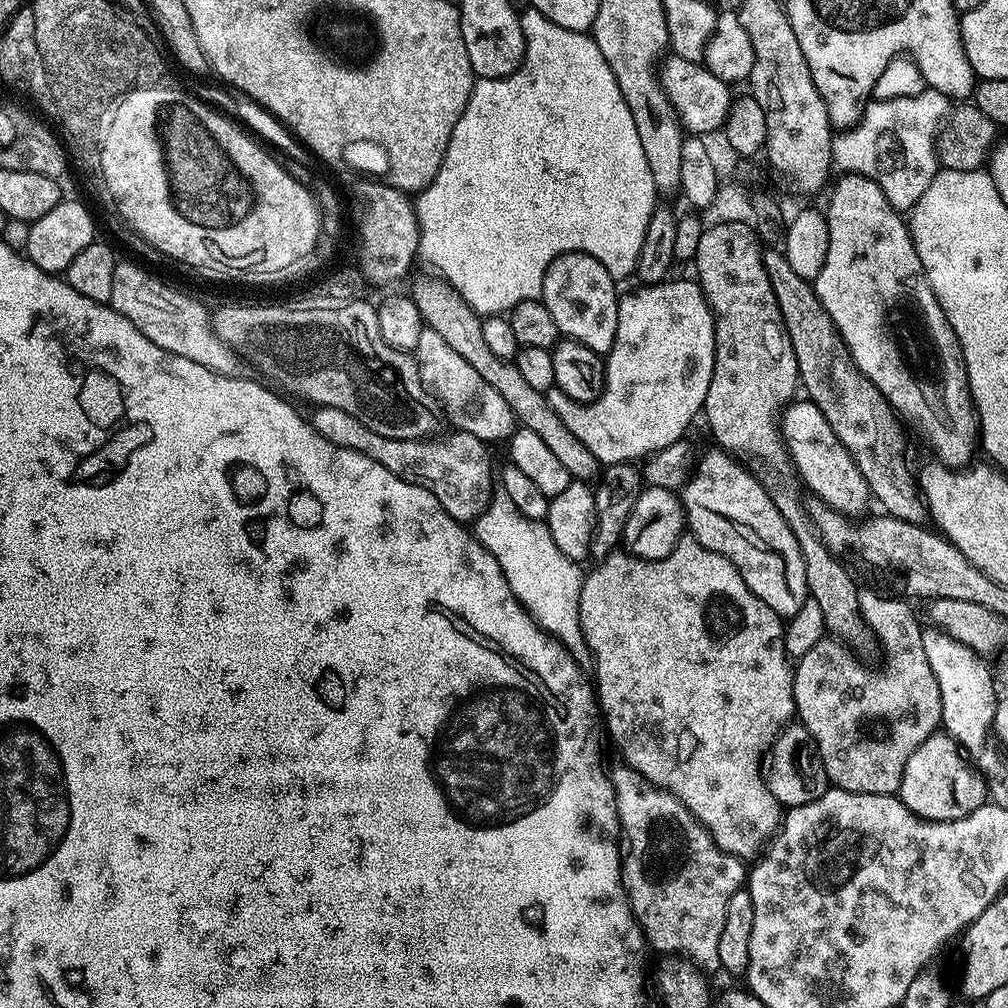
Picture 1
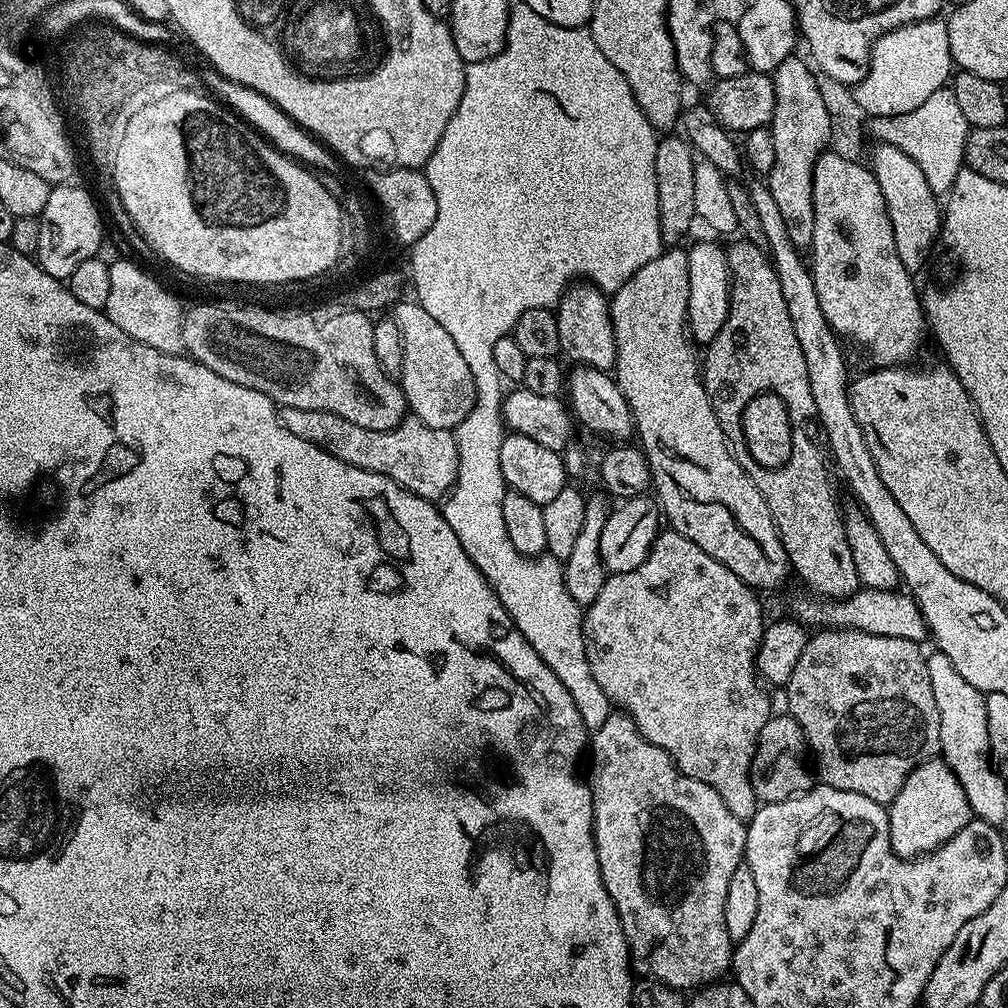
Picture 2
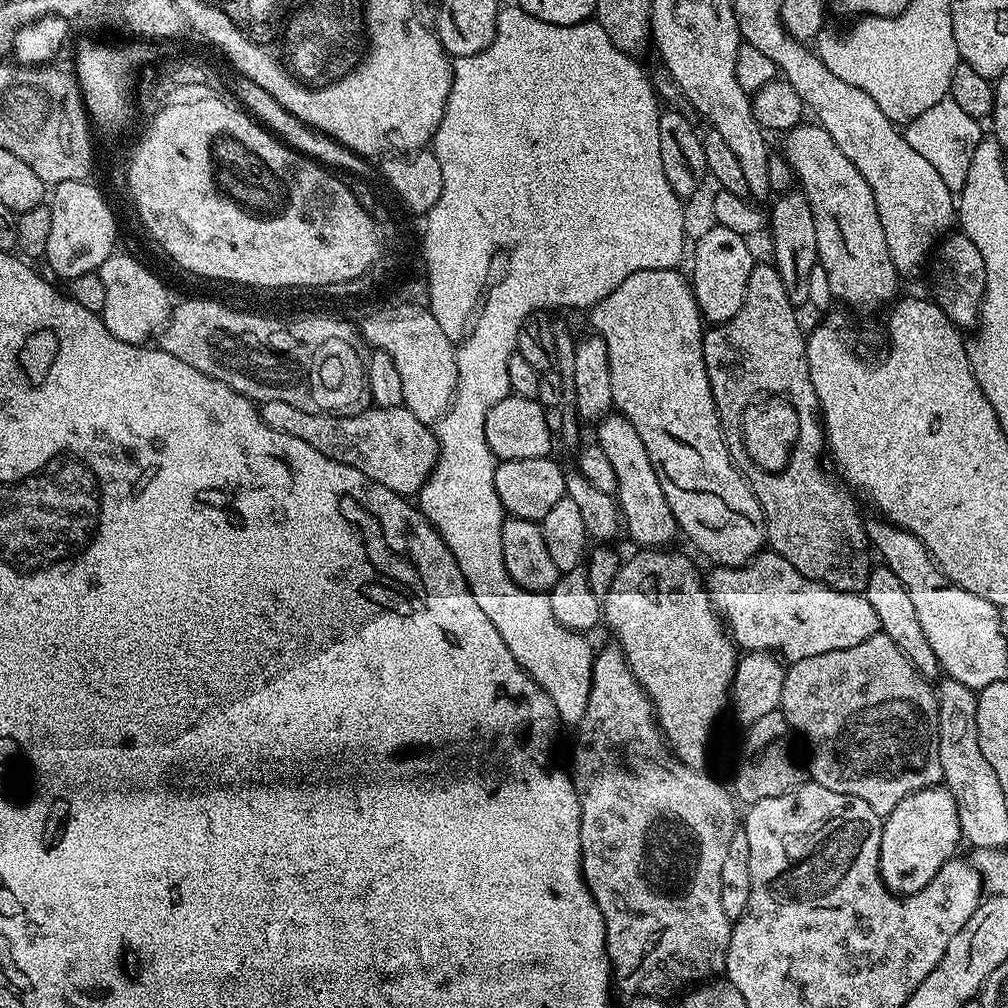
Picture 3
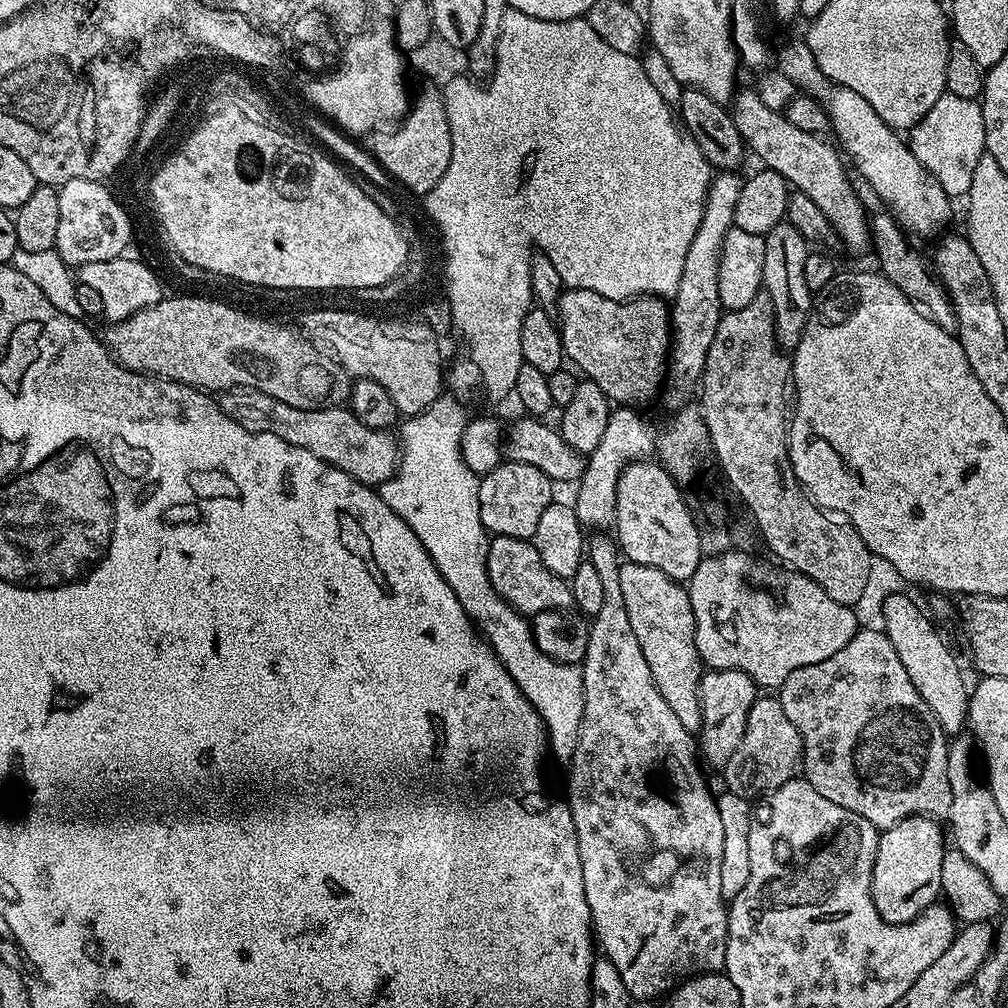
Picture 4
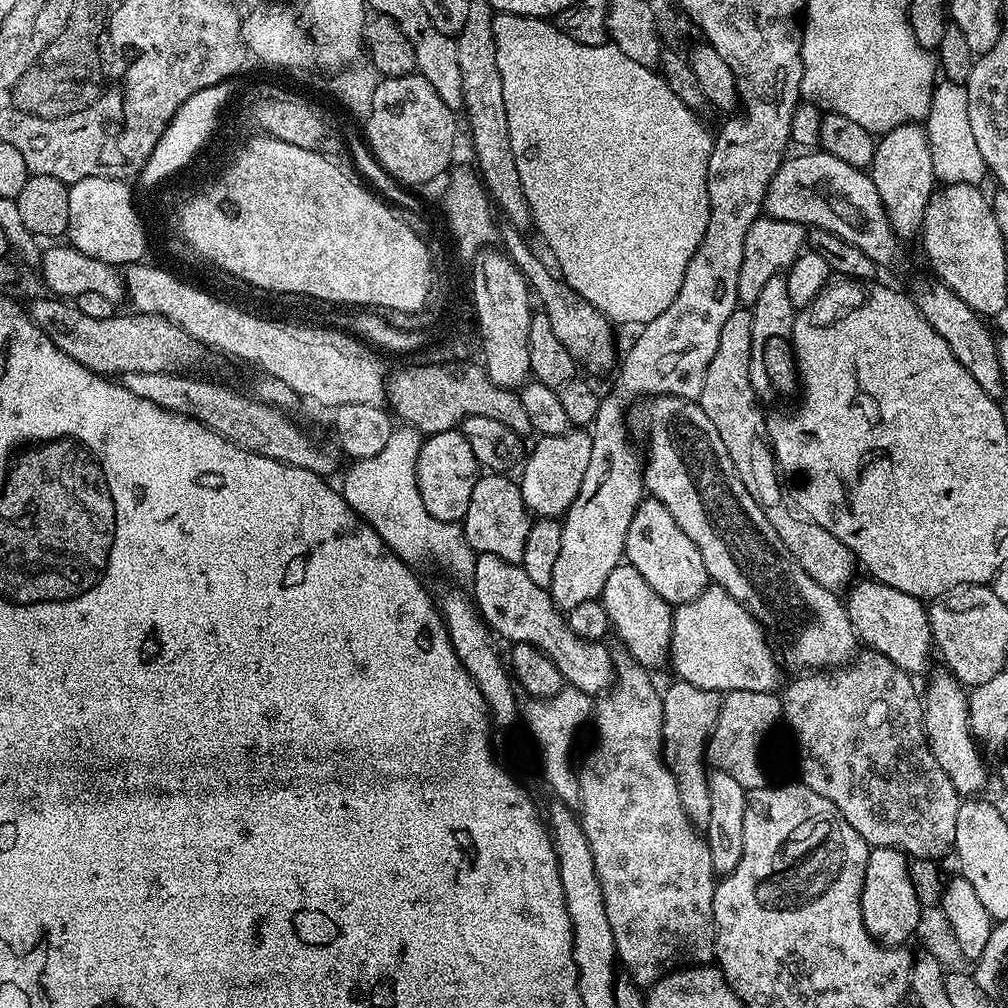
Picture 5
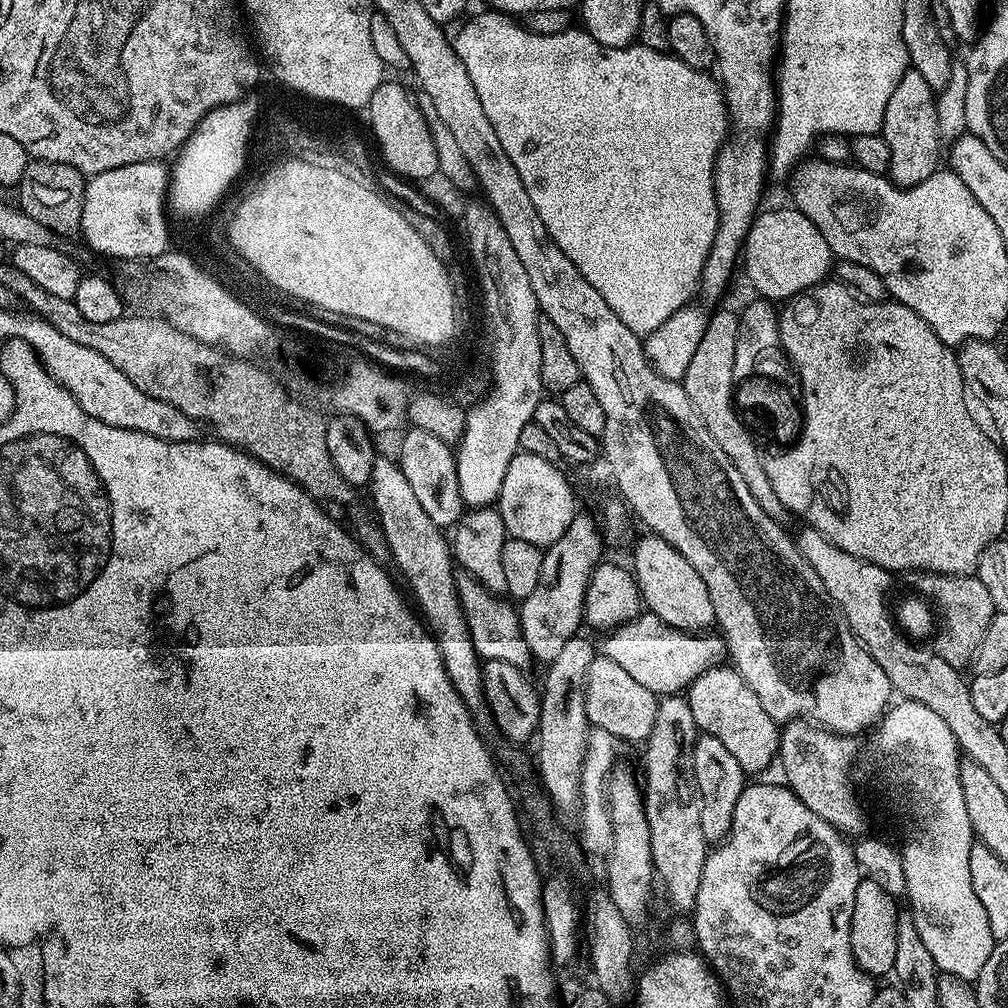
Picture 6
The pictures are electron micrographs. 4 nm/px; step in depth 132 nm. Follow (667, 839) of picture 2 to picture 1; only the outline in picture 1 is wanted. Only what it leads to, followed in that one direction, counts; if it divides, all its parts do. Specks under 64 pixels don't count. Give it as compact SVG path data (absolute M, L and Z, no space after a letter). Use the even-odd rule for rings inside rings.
M621 767L611 769L610 775L624 847L620 879L624 881L632 914L644 931L645 941L651 947L653 944L660 954L686 959L701 972L712 974L720 968L718 942L722 938L722 926L726 926L726 906L730 906L730 898L746 884L745 861L731 852L724 852L711 832L678 797L651 784L637 768Z

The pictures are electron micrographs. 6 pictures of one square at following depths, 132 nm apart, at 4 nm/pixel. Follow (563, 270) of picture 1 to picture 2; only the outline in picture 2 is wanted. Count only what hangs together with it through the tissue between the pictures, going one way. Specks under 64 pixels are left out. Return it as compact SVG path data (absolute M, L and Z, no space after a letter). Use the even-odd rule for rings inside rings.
M576 282L564 289L564 295L560 297L559 304L554 308L556 321L558 322L558 338L560 339L560 352L568 355L572 362L585 364L591 368L597 368L603 372L616 367L616 339L612 329L612 309L610 300L591 282Z

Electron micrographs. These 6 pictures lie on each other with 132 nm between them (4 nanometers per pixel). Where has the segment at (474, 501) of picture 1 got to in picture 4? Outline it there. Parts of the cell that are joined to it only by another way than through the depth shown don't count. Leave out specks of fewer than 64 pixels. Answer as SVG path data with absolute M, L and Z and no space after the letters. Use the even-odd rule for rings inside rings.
M253 388L247 390L228 390L219 397L220 409L230 418L251 432L274 434L294 446L302 446L302 450L310 450L318 458L330 462L338 470L350 474L358 482L369 486L379 486L390 479L398 463L398 440L391 431L383 428L371 428L362 422L347 407L311 408L302 410L298 406L286 406L286 402L278 402L278 398L270 398L270 394L262 394Z

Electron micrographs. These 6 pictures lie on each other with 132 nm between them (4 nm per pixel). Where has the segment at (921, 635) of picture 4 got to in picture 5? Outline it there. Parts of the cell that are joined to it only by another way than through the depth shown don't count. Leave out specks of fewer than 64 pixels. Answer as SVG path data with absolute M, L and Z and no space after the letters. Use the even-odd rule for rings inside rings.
M939 670L932 676L928 689L923 689L922 703L924 705L924 733L928 739L930 750L946 770L946 778L954 782L954 790L960 792L961 797L972 798L988 784L988 772L984 769L984 762L978 756L978 741L972 735L970 714L968 713L969 693L947 670Z

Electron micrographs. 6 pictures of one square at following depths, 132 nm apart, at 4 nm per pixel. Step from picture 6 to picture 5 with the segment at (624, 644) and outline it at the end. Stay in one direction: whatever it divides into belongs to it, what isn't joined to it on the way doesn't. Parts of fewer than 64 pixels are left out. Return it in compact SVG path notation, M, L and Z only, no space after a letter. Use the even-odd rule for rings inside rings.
M709 586L704 589L702 594L698 594L698 598L679 605L673 611L670 668L672 664L673 670L676 671L674 674L676 680L684 680L702 690L721 694L738 690L776 692L781 687L782 668L774 655L773 645L771 648L767 639L769 640L769 637L760 621L743 604L738 603L725 588Z

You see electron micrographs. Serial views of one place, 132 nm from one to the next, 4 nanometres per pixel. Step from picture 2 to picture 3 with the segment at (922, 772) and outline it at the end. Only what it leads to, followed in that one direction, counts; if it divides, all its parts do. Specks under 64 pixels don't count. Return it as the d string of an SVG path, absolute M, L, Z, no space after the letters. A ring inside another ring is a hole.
M947 787L923 788L898 802L889 816L883 817L882 846L880 847L880 876L890 891L911 894L922 890L934 878L938 869L957 855L956 847L962 844L958 806Z

